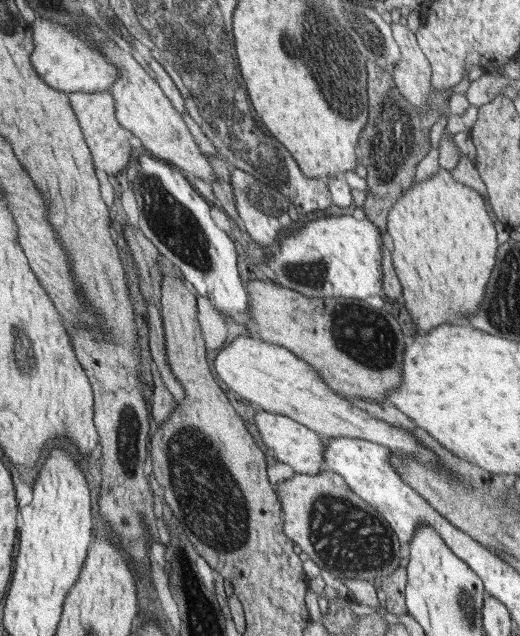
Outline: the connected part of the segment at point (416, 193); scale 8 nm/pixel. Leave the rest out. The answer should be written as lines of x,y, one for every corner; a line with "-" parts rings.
439,167
436,174
417,185
413,184
398,201
394,202
387,216
387,235
392,246
391,257
393,267
403,290
402,300
406,304
406,310
410,313
410,318
414,320
417,328
430,331
432,328
444,324
444,322
461,324
465,321
466,316
478,312
478,306
482,302
490,275
496,264
495,258
499,245
496,240
494,223
490,220
486,212
484,200
482,200
482,196
477,191
468,186
464,186
464,184
460,184
457,180
453,179
451,173
446,168

